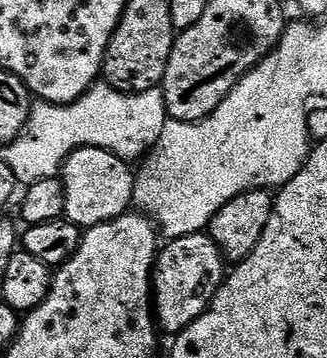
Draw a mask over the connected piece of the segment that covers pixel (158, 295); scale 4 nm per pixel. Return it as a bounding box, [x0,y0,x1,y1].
[151,232,227,336]

